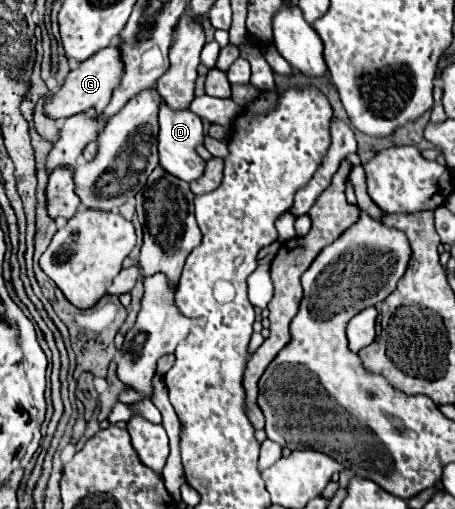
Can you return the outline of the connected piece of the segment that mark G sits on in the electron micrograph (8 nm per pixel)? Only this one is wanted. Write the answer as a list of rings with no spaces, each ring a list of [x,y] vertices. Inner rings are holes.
[[[108,45],[100,53],[94,53],[88,61],[82,61],[76,69],[72,69],[62,85],[62,89],[46,101],[46,115],[52,119],[72,117],[90,107],[96,109],[96,115],[104,111],[112,97],[112,89],[120,83],[120,73],[124,73],[124,61],[120,61],[120,45]]]

